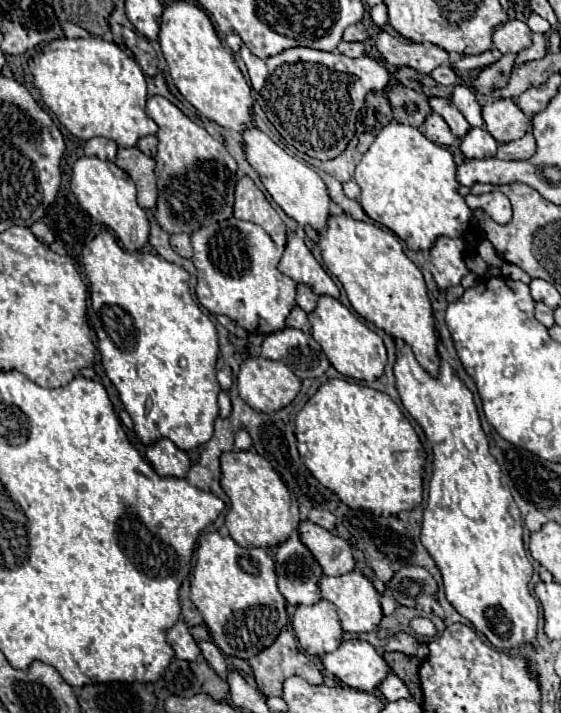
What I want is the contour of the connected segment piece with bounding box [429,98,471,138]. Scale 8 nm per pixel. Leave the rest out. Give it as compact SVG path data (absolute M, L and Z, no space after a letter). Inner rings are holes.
M431 98L429 104L431 104L433 112L437 112L447 122L447 126L451 128L451 132L457 138L463 138L467 134L467 130L471 130L471 124L465 122L463 114L451 104L451 100L447 100L447 98Z

